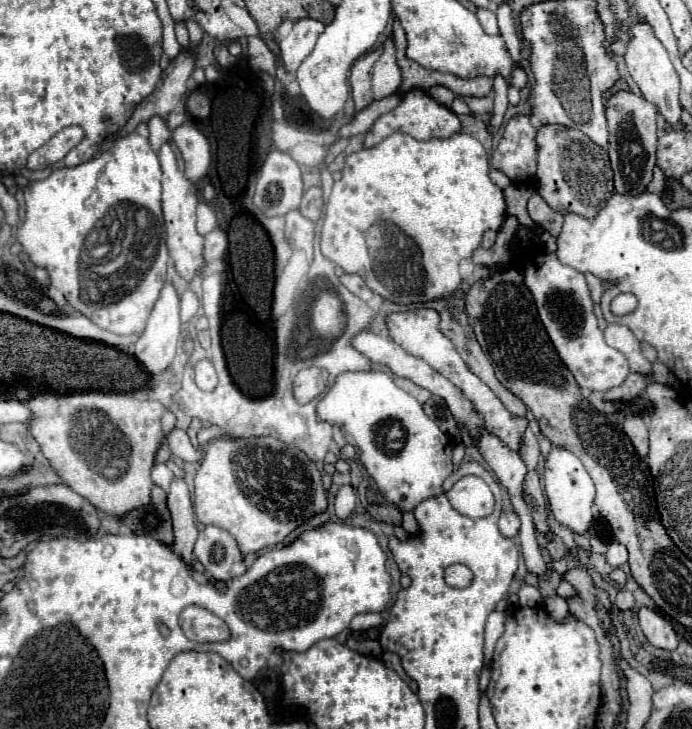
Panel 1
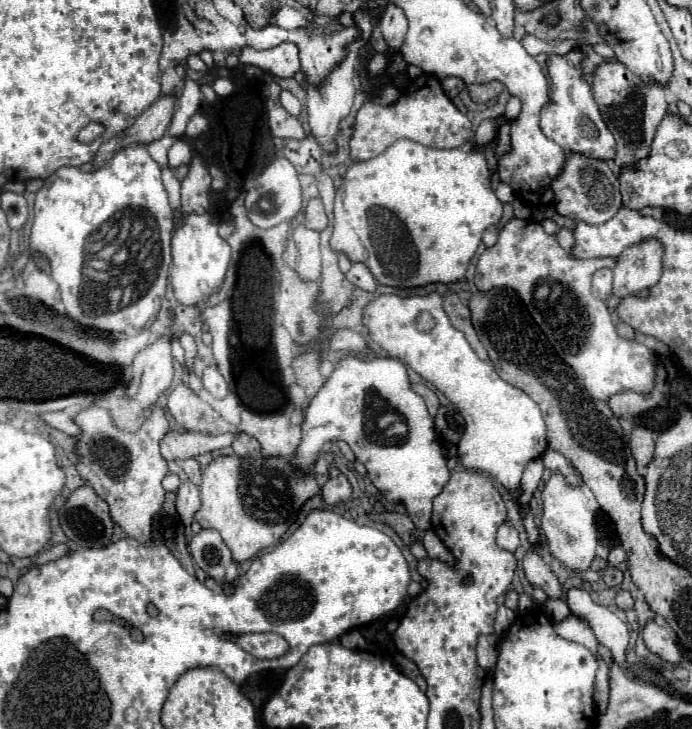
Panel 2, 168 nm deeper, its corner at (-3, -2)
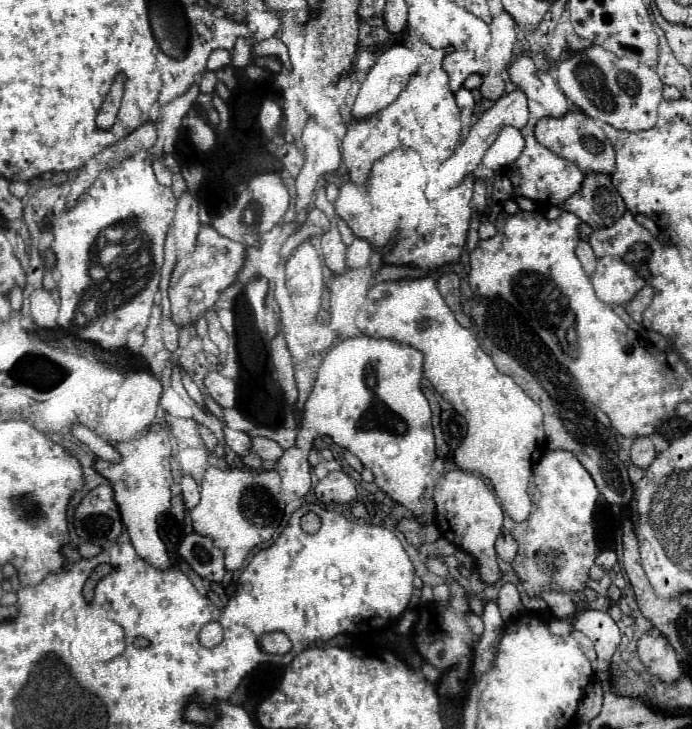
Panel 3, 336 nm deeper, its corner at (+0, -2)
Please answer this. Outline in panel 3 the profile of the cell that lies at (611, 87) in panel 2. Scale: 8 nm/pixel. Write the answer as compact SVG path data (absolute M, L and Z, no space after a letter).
M591 45L559 65L557 81L573 107L585 111L595 121L621 131L653 129L657 123L657 107L663 101L663 83L655 69L635 59L617 57L603 47Z

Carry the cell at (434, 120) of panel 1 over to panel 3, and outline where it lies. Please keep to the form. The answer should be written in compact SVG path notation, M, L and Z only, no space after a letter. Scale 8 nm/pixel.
M421 45L421 61L417 73L411 77L407 87L401 91L397 101L393 101L383 111L371 115L369 119L351 119L347 125L347 133L341 143L343 161L349 169L351 181L357 185L363 185L371 165L375 159L387 155L395 147L411 147L425 161L445 161L457 145L461 143L461 115L459 107L455 103L455 97L447 85L449 77L441 67L441 61L445 57L445 51L435 51L431 47Z

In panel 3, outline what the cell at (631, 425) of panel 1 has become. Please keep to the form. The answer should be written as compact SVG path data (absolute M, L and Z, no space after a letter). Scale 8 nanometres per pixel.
M635 437L633 445L631 445L631 461L633 465L641 467L641 469L647 469L649 463L653 463L657 451L651 443L649 437Z

